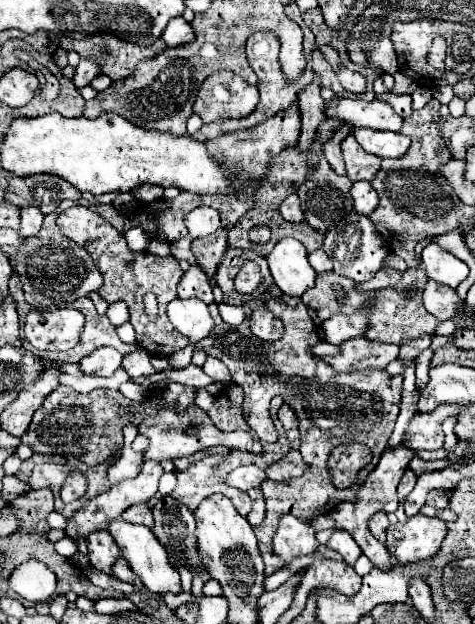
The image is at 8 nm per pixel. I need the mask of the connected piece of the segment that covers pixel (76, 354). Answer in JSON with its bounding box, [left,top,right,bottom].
[47,297,141,363]

